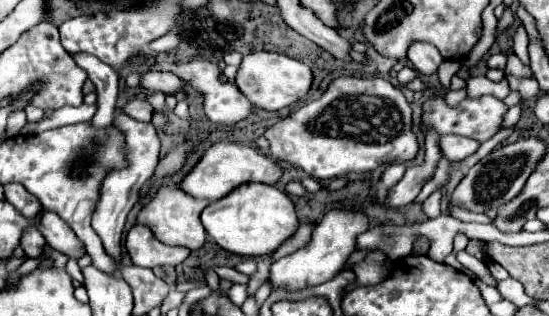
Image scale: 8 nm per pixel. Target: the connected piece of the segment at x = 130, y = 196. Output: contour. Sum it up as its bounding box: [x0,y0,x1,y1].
[91,113,159,263]

